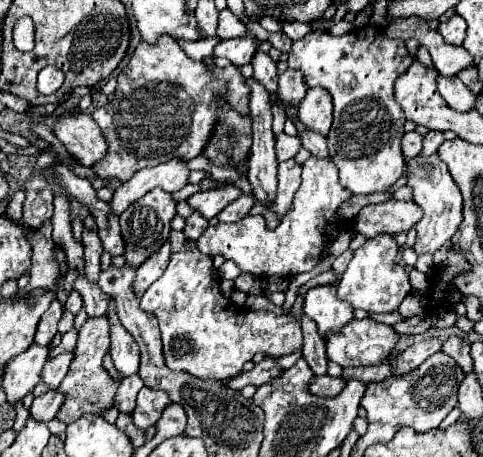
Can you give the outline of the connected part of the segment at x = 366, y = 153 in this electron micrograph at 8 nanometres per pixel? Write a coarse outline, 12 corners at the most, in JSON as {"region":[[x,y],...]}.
{"region":[[376,25],[312,29],[288,65],[334,99],[328,151],[354,195],[404,173],[394,81],[414,59]]}

